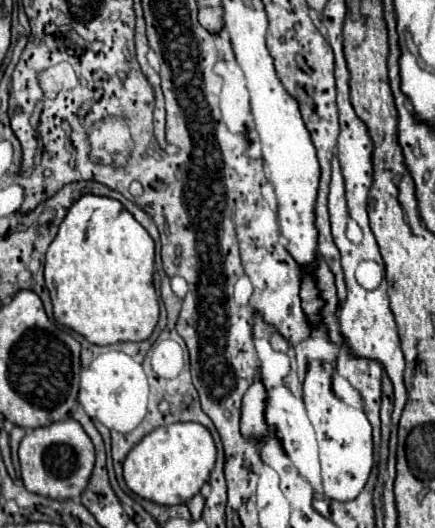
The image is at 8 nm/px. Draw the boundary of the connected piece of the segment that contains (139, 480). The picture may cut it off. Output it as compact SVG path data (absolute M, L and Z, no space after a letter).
M172 423L148 433L124 461L126 485L140 497L158 505L188 503L208 481L216 463L216 445L200 423Z

